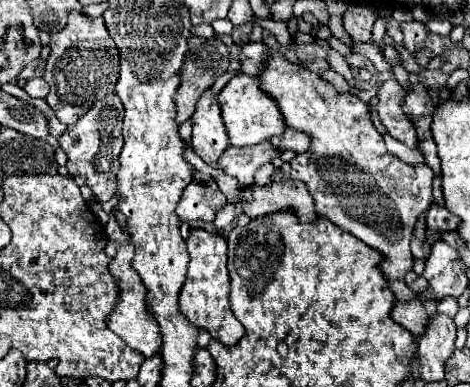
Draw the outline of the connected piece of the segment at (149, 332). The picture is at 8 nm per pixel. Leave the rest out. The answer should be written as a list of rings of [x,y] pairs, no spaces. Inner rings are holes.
[[[120,245],[118,253],[114,255],[114,259],[110,261],[110,275],[114,275],[114,279],[118,279],[118,289],[120,289],[120,299],[114,305],[114,311],[110,313],[110,317],[106,319],[106,325],[120,335],[120,339],[132,347],[134,351],[142,353],[146,359],[152,357],[154,353],[160,351],[162,347],[162,335],[158,331],[158,323],[154,323],[154,319],[150,317],[150,313],[146,311],[146,289],[142,287],[142,281],[138,279],[136,271],[132,268],[131,262],[134,257],[134,247],[130,245]]]

